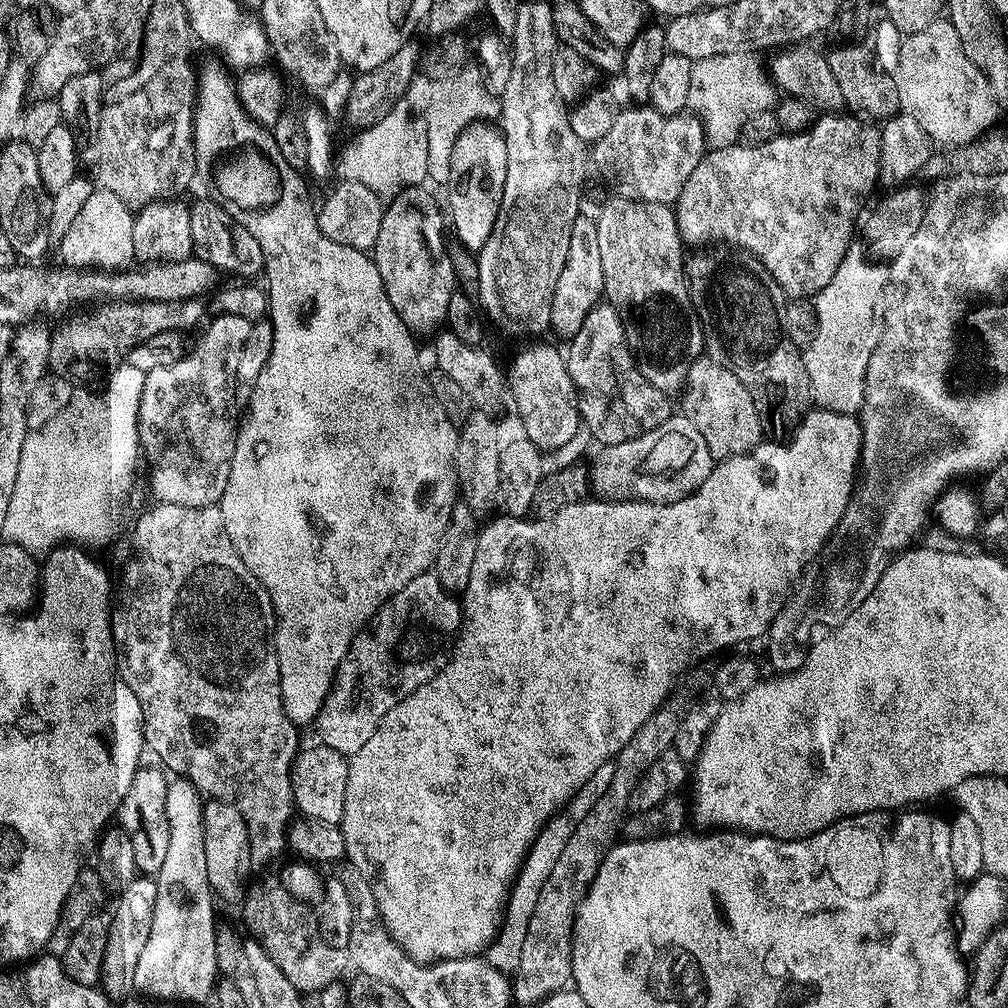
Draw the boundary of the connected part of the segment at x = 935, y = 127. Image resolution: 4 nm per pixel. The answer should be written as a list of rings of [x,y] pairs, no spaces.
[[[946,18],[931,20],[922,30],[903,37],[894,83],[899,107],[918,118],[922,130],[926,130],[937,145],[955,146],[979,141],[980,134],[996,118],[998,104],[988,80],[982,70],[966,58],[958,42],[958,33]]]

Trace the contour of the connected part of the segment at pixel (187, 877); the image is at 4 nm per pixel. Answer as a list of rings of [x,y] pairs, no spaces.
[[[189,780],[169,783],[166,822],[170,822],[170,843],[165,861],[154,878],[157,892],[152,928],[134,971],[133,989],[147,999],[209,1001],[219,977],[214,947],[218,927],[214,916],[216,900],[207,877],[201,807],[201,793]]]

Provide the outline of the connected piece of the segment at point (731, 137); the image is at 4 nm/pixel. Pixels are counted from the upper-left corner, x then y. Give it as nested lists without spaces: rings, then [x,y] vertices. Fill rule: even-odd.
[[[735,52],[734,54],[722,54],[714,58],[702,58],[695,61],[690,70],[690,98],[688,108],[695,110],[700,119],[704,122],[706,140],[712,148],[725,148],[737,143],[741,139],[740,131],[744,128],[744,123],[751,116],[756,116],[759,112],[764,112],[773,107],[778,99],[777,89],[771,79],[764,78],[759,70],[751,64],[747,55]]]

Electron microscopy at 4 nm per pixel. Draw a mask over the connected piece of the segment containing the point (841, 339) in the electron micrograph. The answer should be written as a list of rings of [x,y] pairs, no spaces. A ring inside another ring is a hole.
[[[853,242],[834,278],[816,293],[816,333],[802,355],[812,399],[819,407],[849,414],[859,413],[864,407],[868,367],[880,345],[882,328],[878,323],[878,309],[885,299],[887,287],[888,268],[870,258],[864,248],[859,248],[859,243]]]

